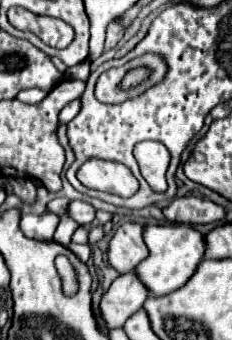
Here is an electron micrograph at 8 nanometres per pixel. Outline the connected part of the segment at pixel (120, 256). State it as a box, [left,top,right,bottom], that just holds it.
[109,222,147,272]

